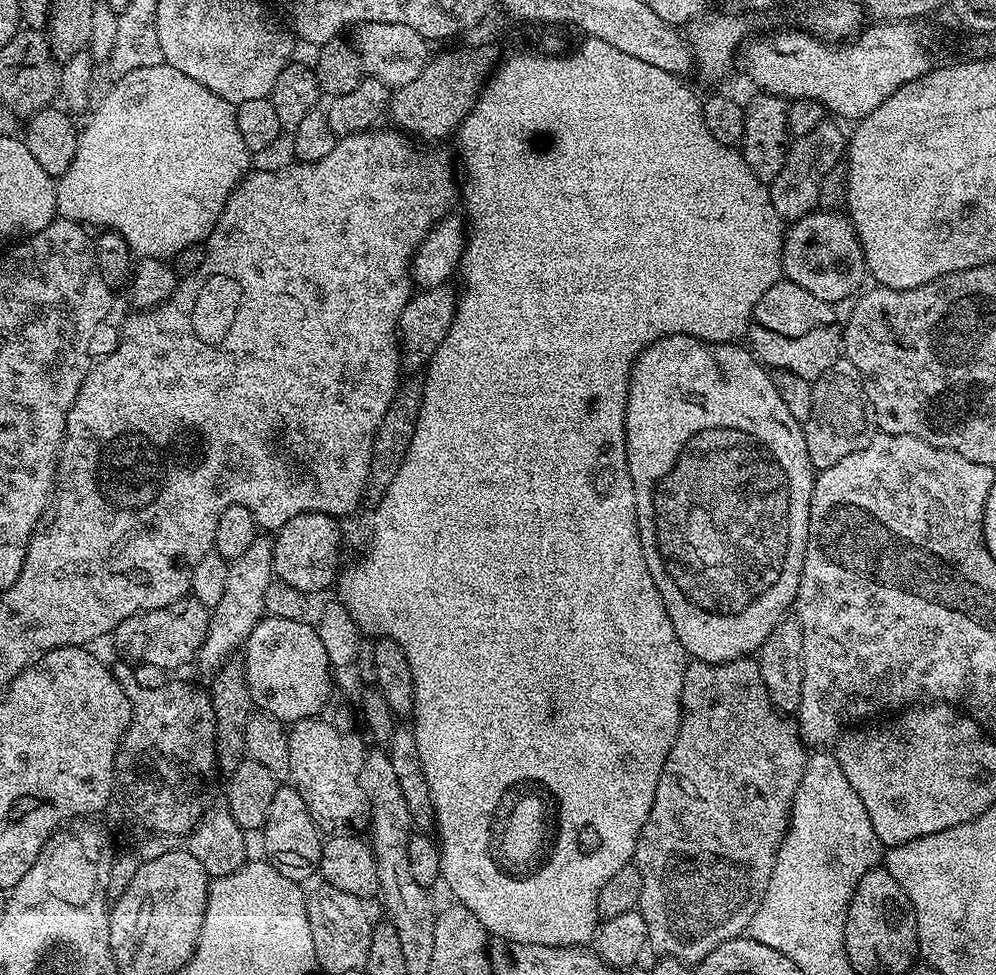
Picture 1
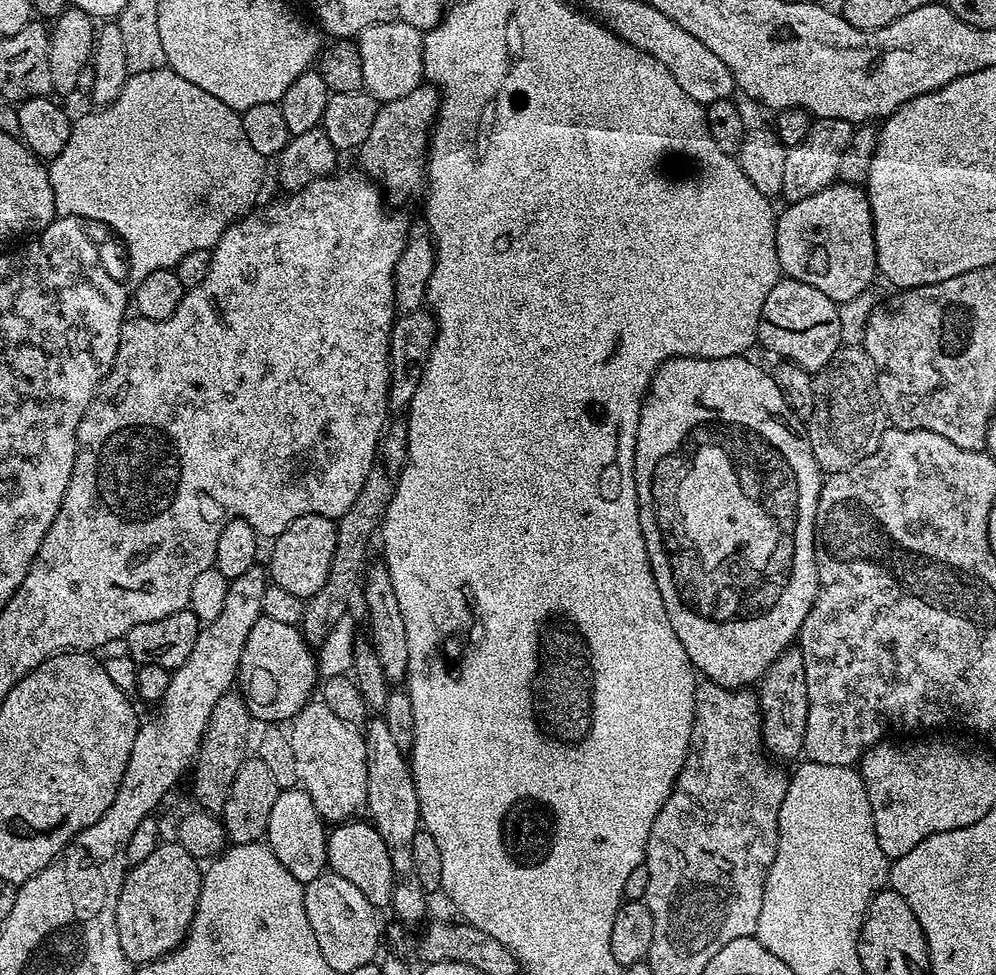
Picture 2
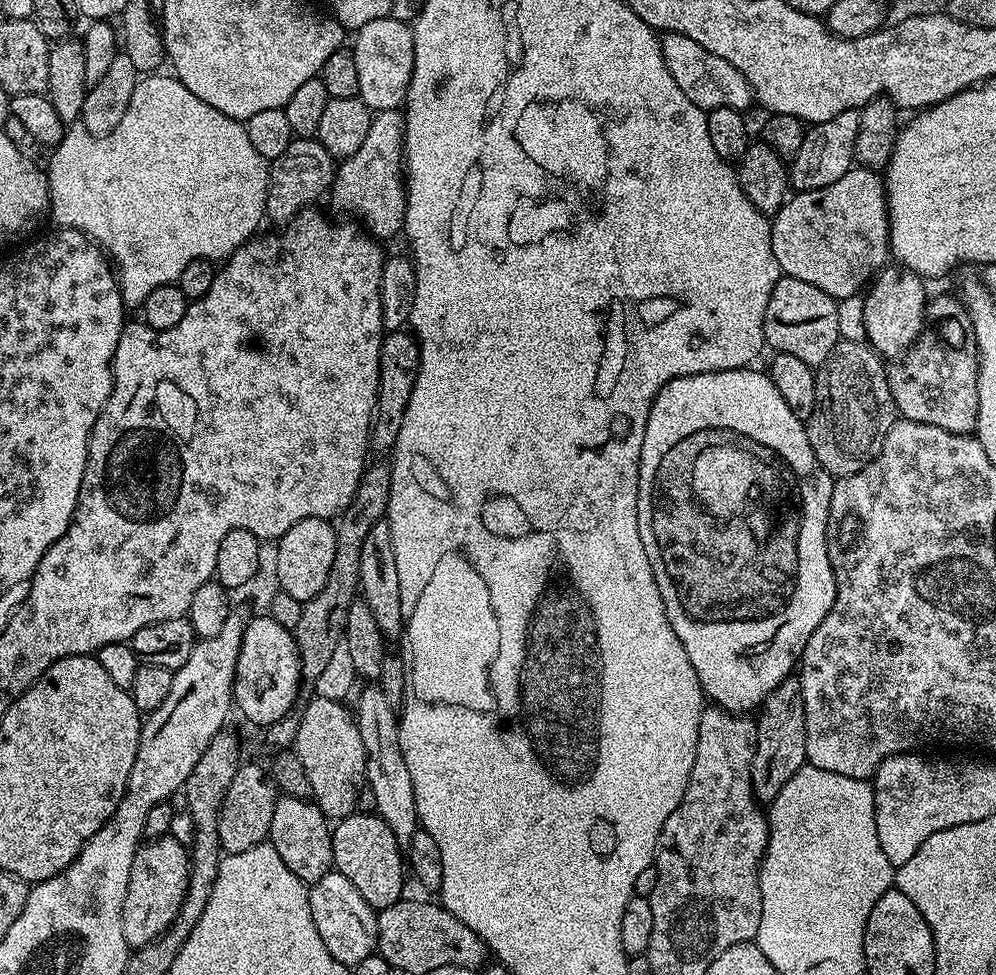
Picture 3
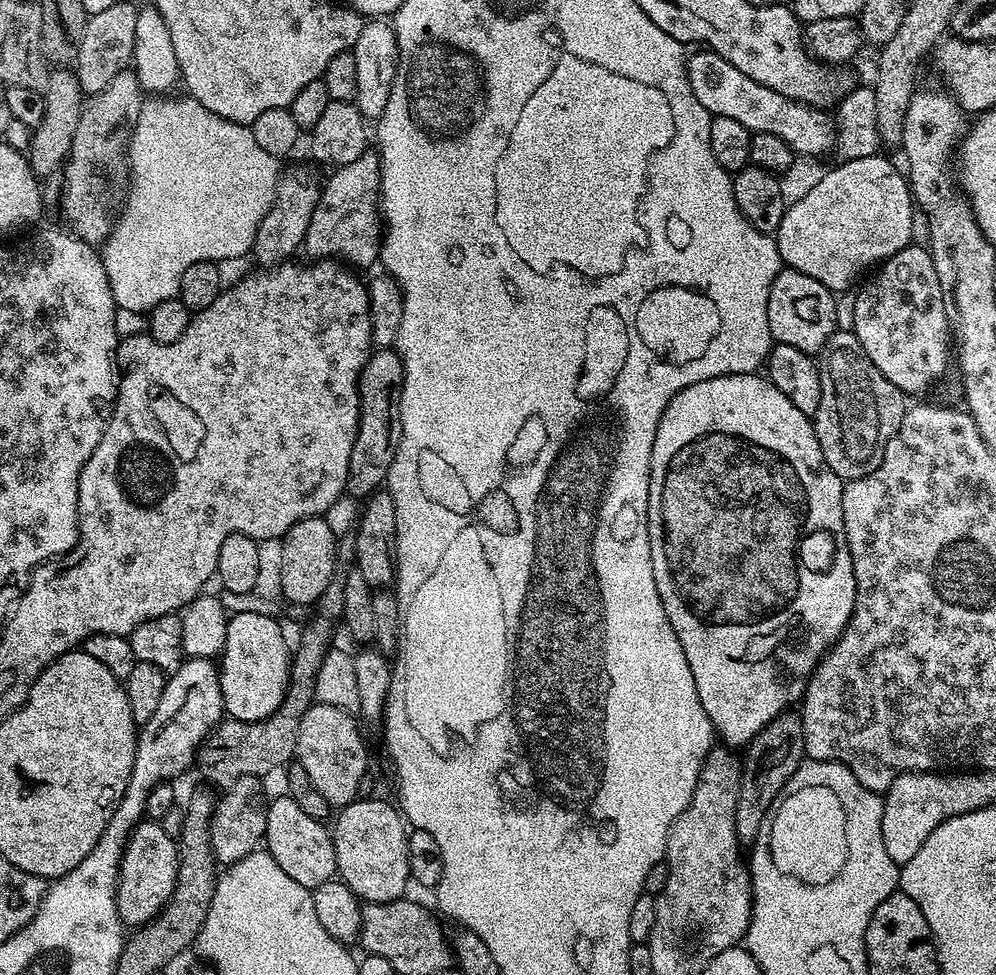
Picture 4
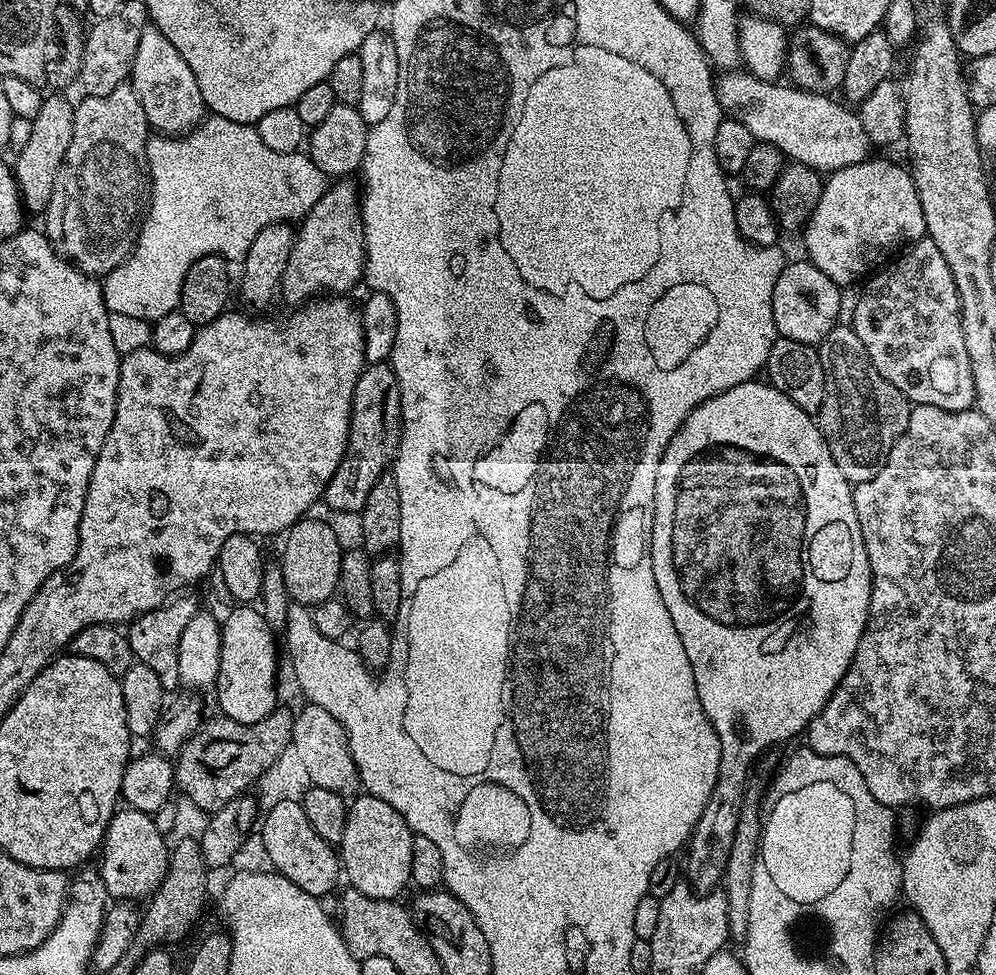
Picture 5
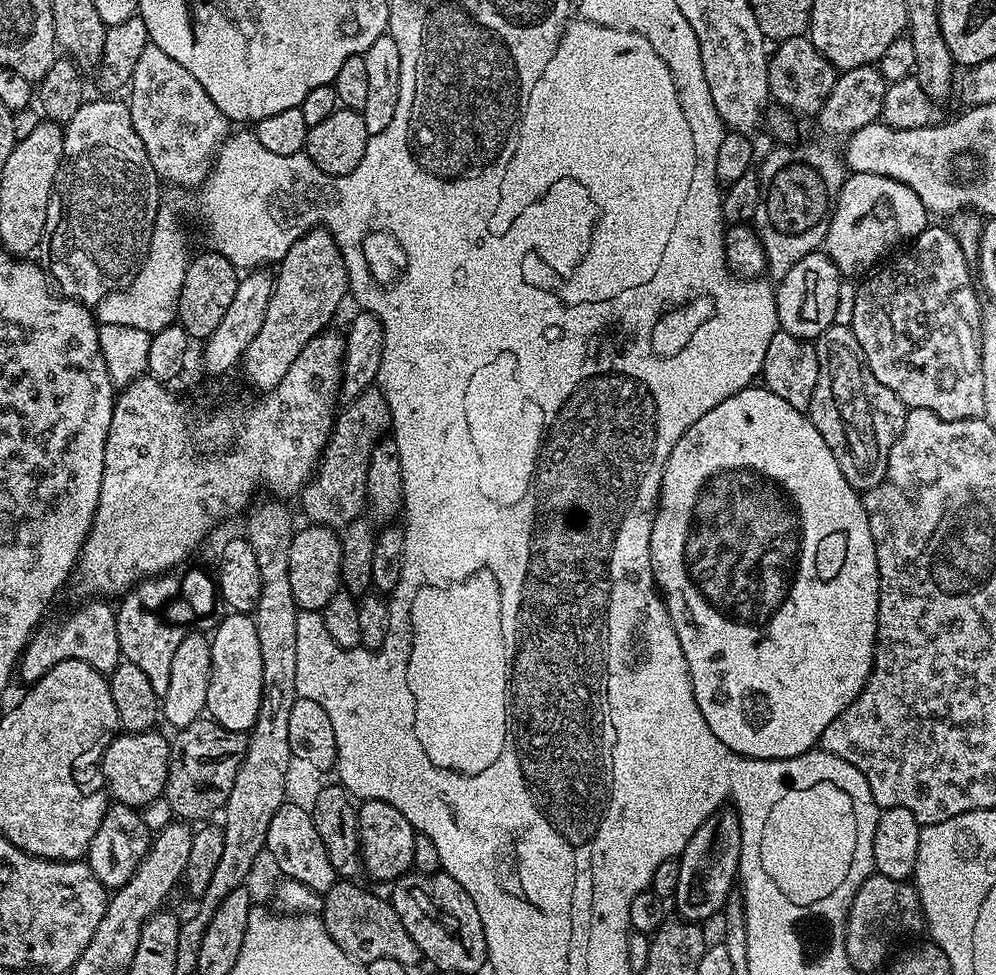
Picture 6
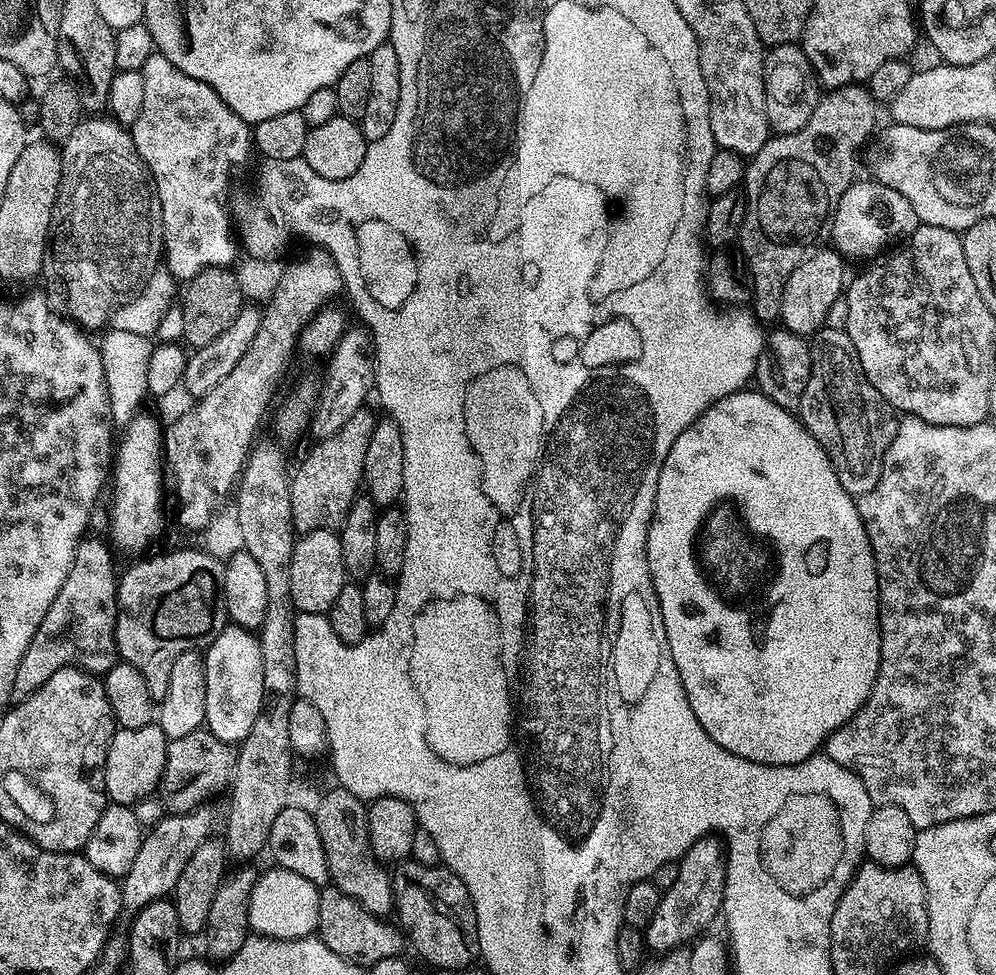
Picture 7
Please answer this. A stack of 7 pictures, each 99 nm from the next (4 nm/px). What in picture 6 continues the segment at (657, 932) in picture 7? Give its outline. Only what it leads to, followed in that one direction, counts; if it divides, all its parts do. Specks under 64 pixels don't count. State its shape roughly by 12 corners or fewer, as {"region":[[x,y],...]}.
{"region":[[732,806],[708,816],[678,857],[674,905],[705,922],[740,870]]}

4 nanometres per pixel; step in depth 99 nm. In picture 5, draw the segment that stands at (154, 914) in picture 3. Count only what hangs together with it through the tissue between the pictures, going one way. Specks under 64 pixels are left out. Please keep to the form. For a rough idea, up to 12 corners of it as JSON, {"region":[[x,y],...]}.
{"region":[[149,813],[113,814],[98,875],[113,901],[144,902],[170,844]]}

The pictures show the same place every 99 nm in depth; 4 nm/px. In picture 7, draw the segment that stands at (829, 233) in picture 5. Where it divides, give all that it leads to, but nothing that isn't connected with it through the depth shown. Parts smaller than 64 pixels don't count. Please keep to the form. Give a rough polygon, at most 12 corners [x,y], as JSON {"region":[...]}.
{"region":[[857,179],[832,216],[835,251],[863,262],[918,226],[914,206]]}

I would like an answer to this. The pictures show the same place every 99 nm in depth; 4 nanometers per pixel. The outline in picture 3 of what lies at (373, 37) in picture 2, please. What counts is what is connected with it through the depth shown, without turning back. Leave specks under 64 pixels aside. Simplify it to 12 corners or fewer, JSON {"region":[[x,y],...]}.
{"region":[[378,18],[355,29],[360,101],[373,113],[405,103],[412,28]]}

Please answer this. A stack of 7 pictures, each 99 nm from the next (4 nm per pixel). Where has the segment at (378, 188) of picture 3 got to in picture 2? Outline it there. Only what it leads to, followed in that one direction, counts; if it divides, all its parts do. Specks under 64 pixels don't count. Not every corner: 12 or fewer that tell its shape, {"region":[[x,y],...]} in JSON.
{"region":[[440,93],[385,100],[358,150],[387,203],[426,176]]}

